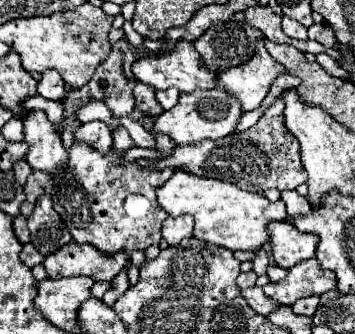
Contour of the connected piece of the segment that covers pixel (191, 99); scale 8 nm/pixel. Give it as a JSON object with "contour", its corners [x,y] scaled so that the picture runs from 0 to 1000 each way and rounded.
{"contour":[[[631,263],[546,269],[535,281],[513,281],[507,305],[485,329],[456,335],[439,353],[439,389],[451,389],[456,401],[473,401],[496,431],[552,431],[580,413],[614,419],[654,401],[676,365],[676,347],[682,347],[676,305]]]}

